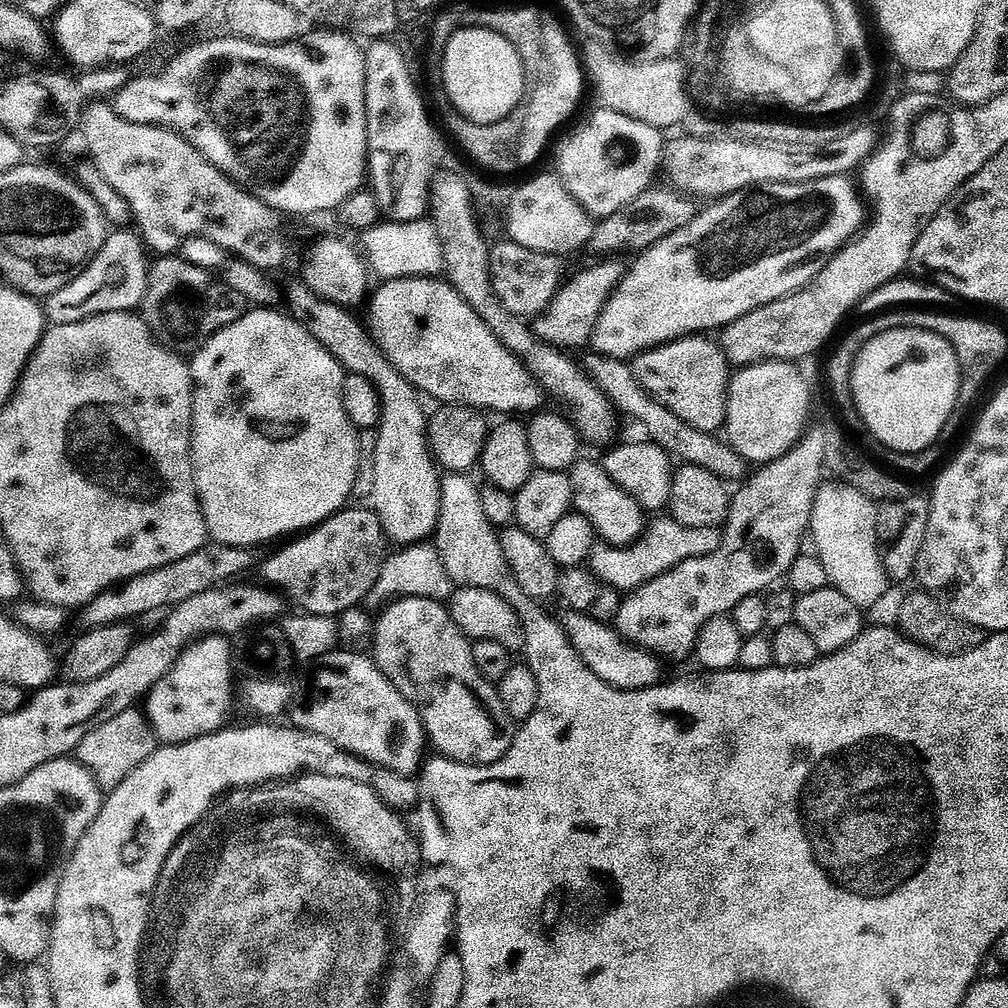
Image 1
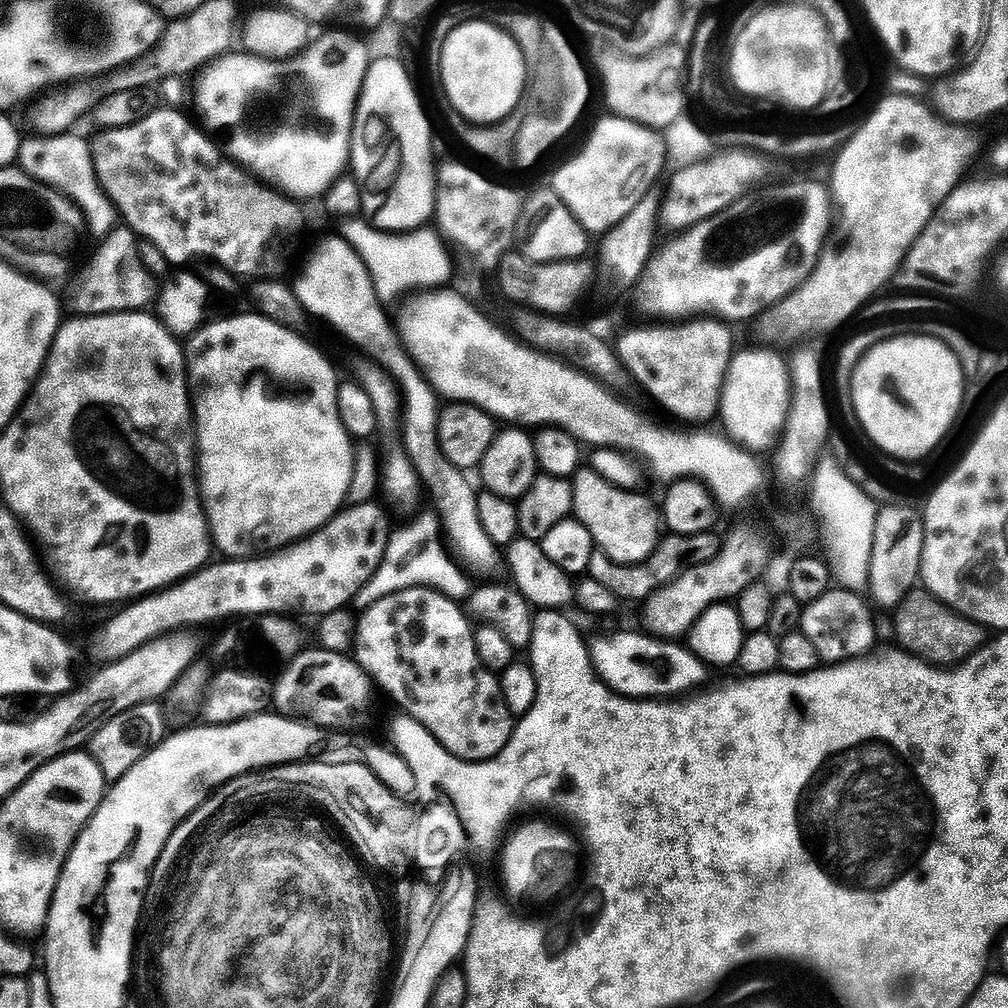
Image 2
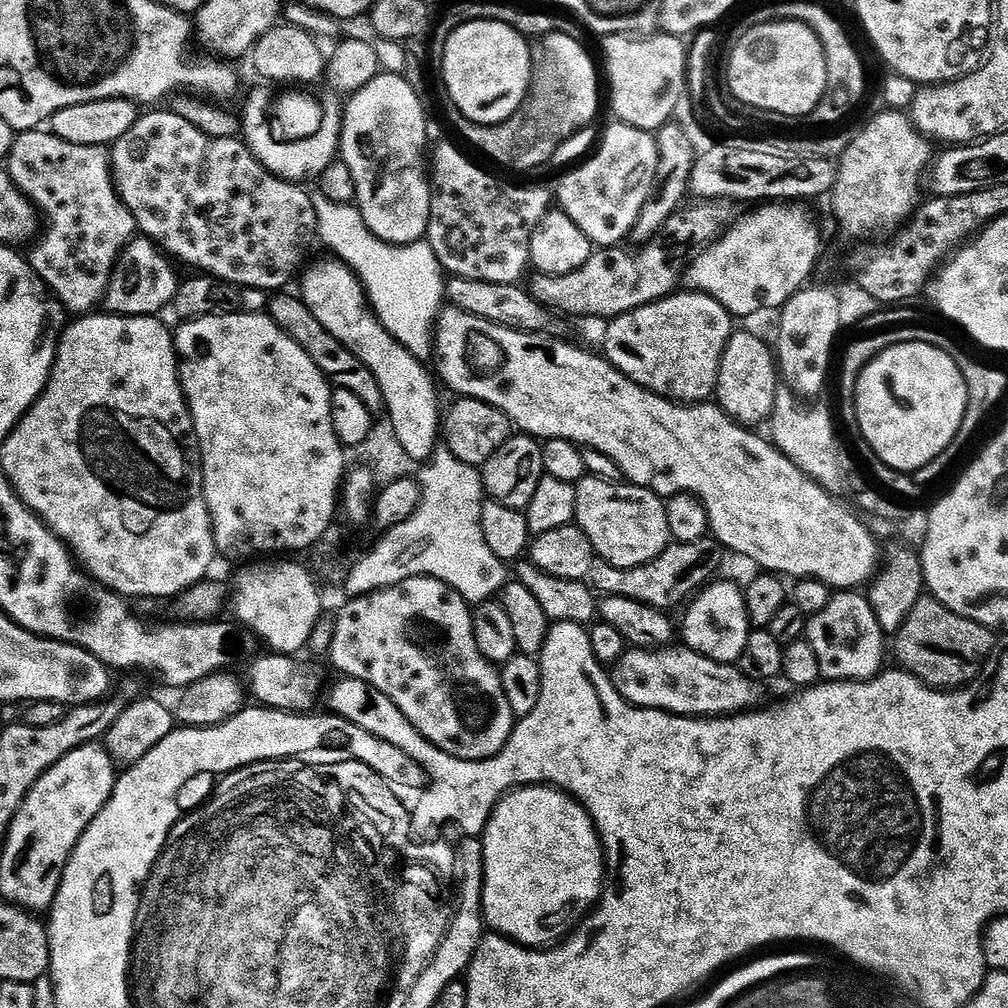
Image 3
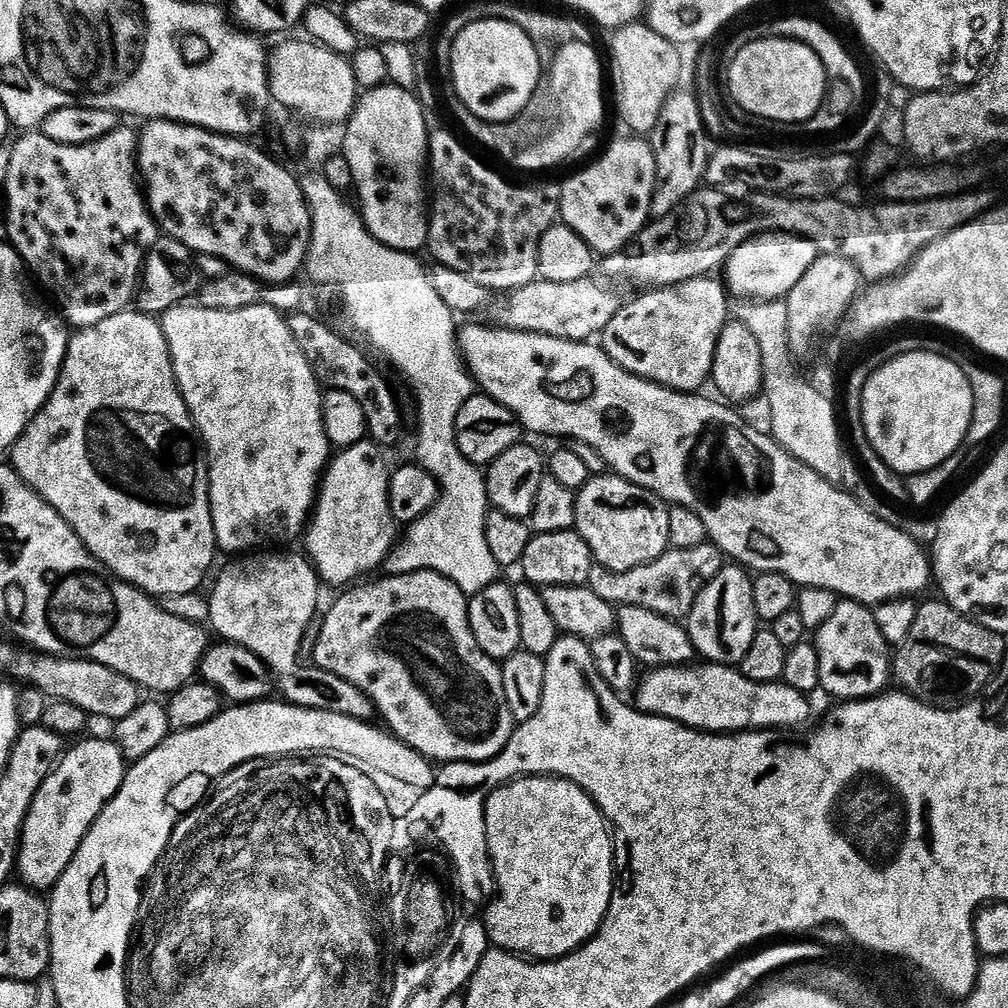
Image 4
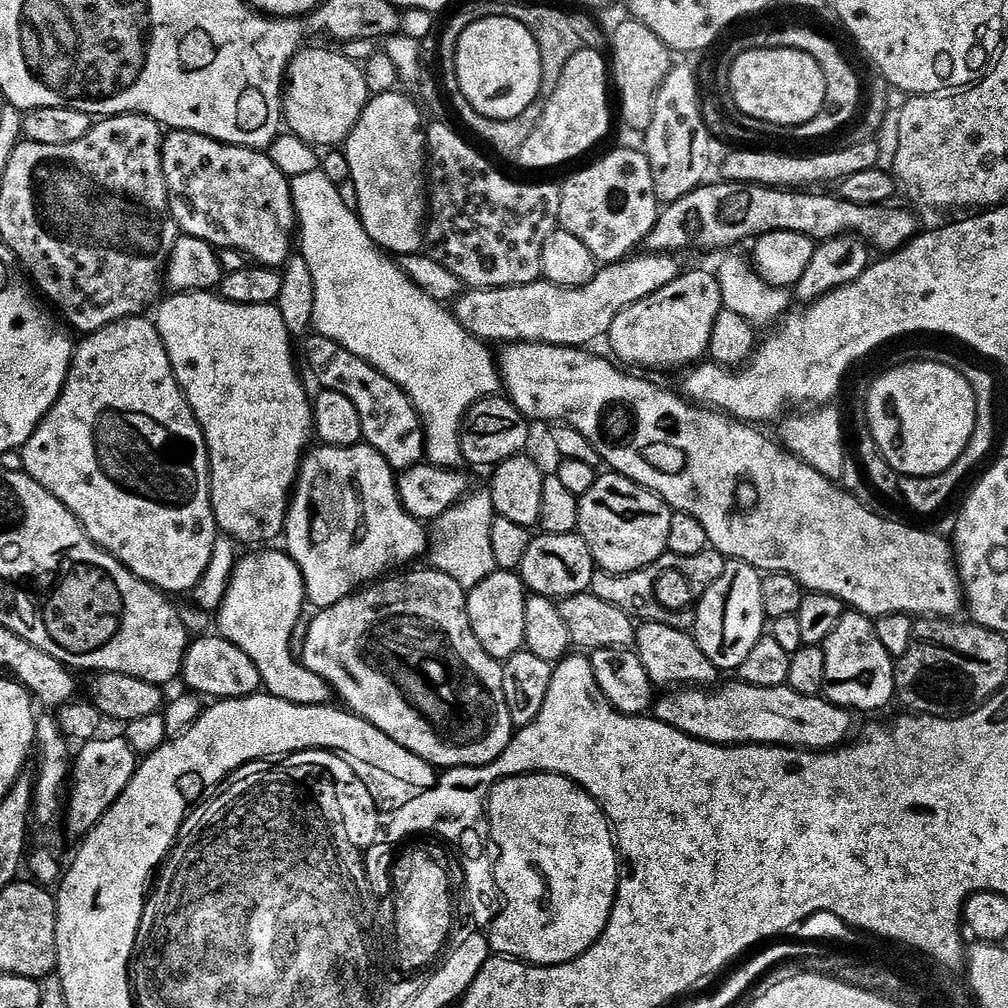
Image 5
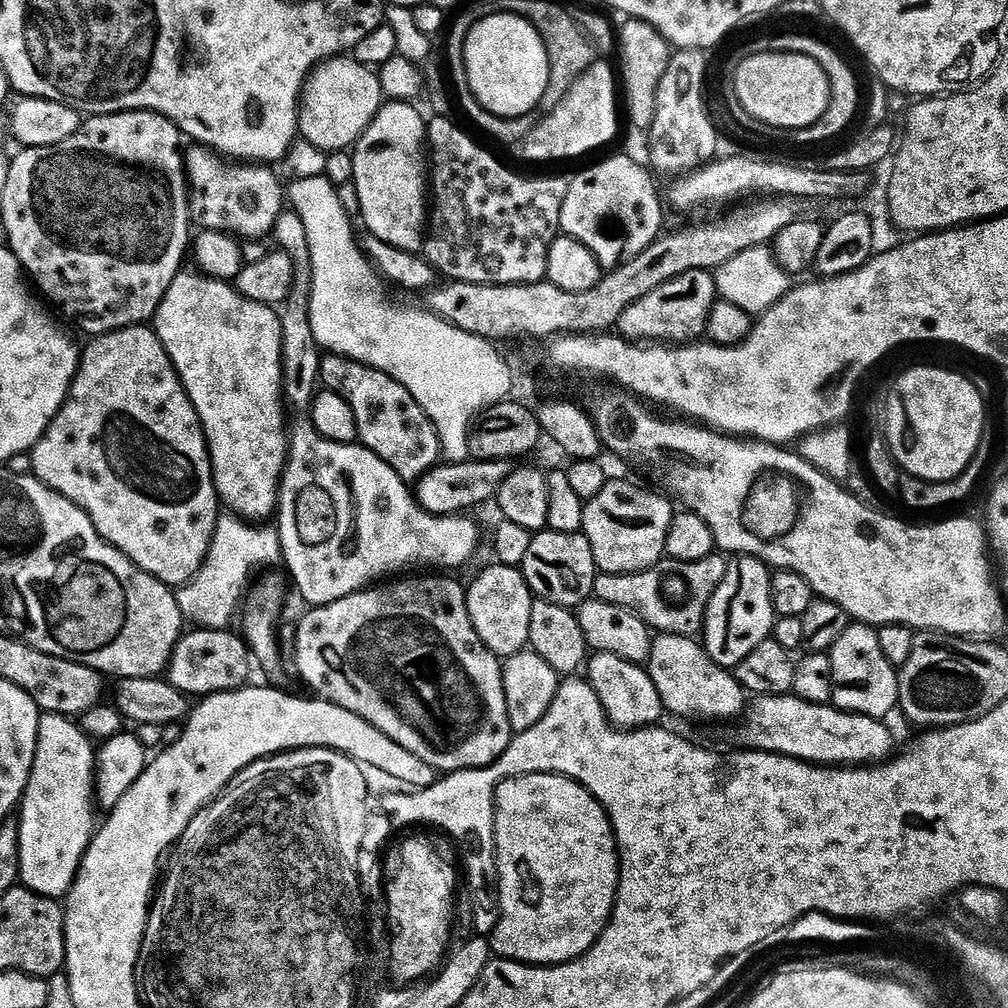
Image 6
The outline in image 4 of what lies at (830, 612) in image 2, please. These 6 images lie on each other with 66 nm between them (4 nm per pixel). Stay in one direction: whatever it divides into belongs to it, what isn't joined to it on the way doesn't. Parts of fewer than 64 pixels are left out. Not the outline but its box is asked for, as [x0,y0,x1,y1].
[814,599,890,701]

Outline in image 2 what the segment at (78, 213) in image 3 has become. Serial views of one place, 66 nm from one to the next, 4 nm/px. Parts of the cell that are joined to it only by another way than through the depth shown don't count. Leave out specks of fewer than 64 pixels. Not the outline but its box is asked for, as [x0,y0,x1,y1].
[18,134,118,238]

